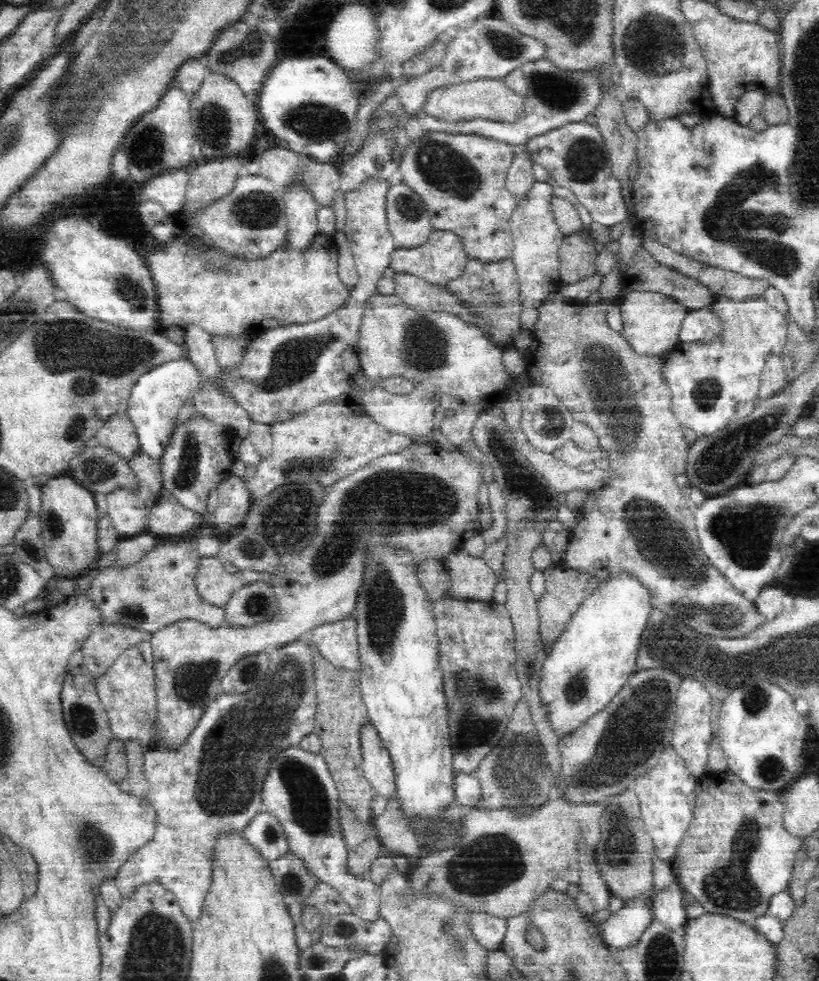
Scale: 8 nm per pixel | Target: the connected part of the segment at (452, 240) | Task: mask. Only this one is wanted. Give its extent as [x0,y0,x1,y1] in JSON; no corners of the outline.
[388,229,466,285]

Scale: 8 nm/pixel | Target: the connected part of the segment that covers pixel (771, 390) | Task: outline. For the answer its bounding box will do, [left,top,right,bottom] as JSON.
[756,348,784,399]

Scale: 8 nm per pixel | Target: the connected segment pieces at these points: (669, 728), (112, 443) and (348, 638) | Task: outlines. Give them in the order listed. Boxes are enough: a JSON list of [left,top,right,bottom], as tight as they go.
[[561,669,681,803],[95,413,139,459],[310,615,360,672]]

